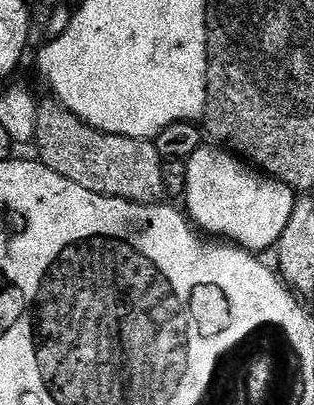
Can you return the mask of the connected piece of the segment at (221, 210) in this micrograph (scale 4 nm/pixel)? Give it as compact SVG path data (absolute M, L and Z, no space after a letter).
M215 144L197 148L186 163L185 210L204 235L227 238L223 240L248 252L260 252L270 246L272 249L278 243L281 232L285 232L285 224L289 224L289 216L293 216L296 190Z

